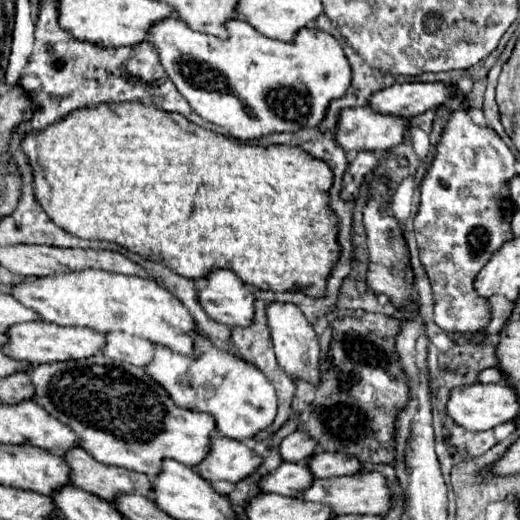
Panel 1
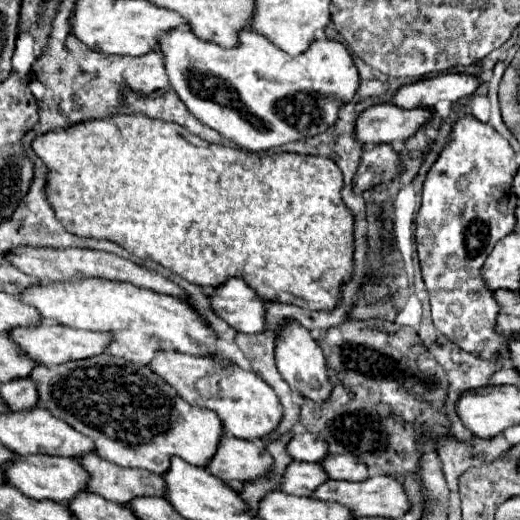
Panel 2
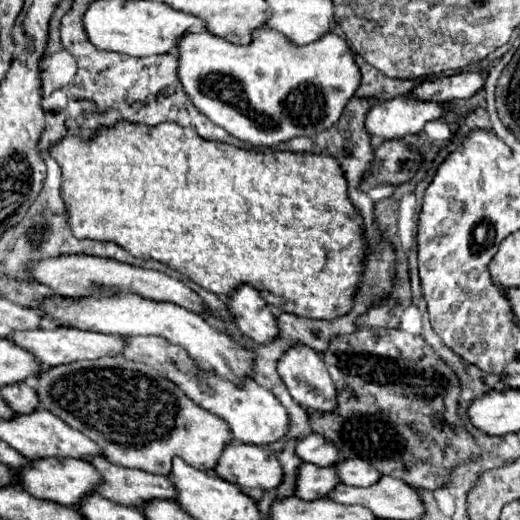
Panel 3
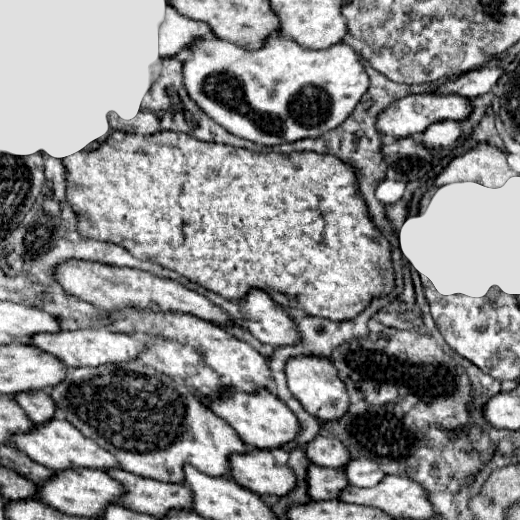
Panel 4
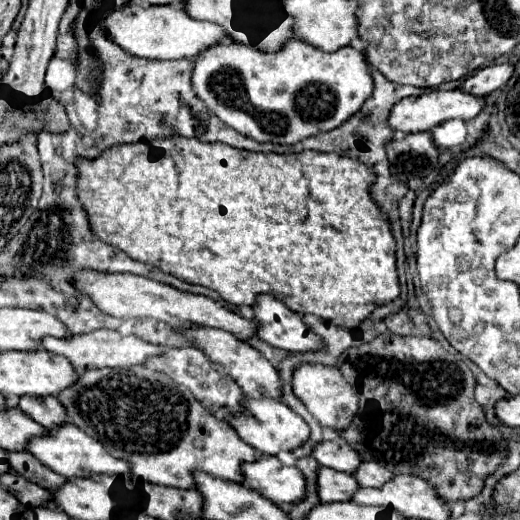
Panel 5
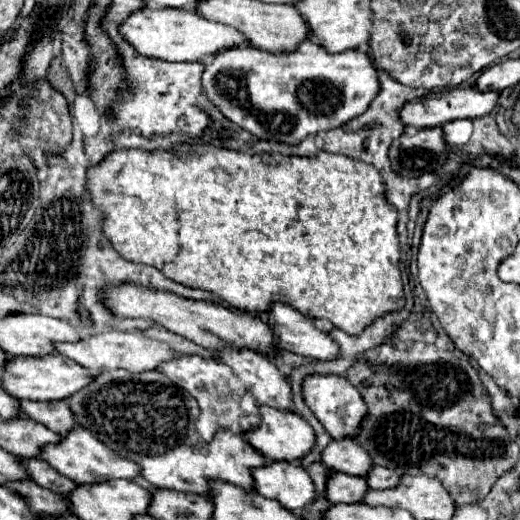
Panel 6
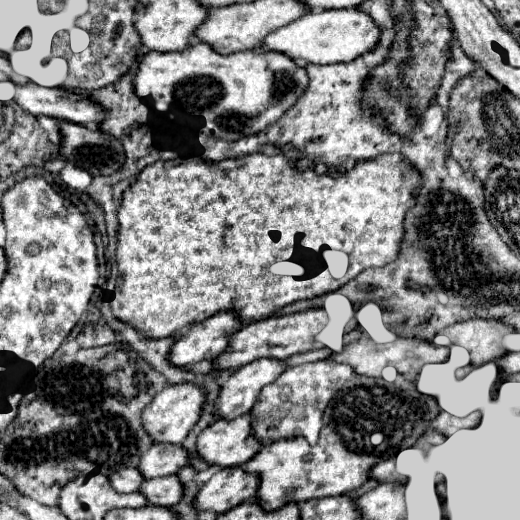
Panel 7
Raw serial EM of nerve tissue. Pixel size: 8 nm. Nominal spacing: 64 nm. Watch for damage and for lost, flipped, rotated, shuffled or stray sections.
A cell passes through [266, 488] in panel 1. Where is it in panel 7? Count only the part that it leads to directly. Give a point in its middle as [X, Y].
[167, 491]

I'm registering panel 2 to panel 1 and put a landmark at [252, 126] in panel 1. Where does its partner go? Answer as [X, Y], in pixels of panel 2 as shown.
[255, 135]

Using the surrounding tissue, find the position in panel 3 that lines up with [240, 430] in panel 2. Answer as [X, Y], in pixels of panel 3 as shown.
[239, 430]

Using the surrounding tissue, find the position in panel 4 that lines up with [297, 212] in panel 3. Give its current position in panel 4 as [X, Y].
[300, 210]

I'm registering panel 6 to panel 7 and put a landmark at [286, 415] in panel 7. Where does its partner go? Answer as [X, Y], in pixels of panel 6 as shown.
[233, 415]

